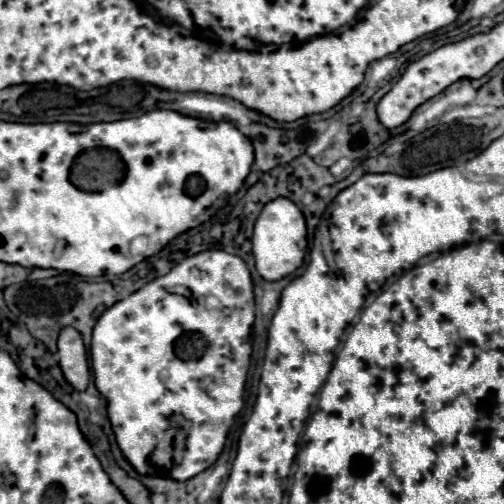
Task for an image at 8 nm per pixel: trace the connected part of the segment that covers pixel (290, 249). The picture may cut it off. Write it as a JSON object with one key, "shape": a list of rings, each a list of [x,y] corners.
{"shape":[[[276,198],[264,206],[260,212],[254,236],[252,236],[252,252],[256,260],[256,270],[264,280],[280,280],[288,274],[292,274],[300,264],[304,262],[304,250],[300,248],[300,242],[306,238],[306,220],[300,208],[288,200],[288,198]]]}

